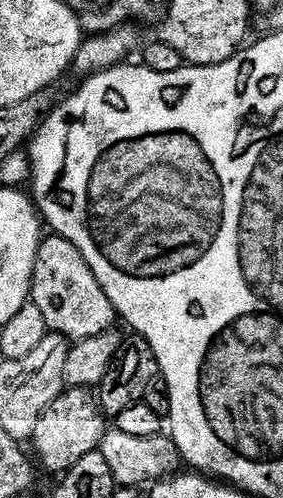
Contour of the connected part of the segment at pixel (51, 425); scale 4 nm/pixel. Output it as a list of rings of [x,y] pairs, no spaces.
[[[72,386],[66,389],[63,389],[62,393],[60,393],[54,400],[52,400],[52,404],[48,405],[48,408],[45,408],[43,414],[40,416],[40,420],[37,421],[37,425],[32,429],[32,435],[34,435],[34,450],[33,453],[36,455],[38,453],[38,458],[43,462],[44,465],[47,466],[50,470],[58,470],[57,472],[65,472],[68,468],[72,468],[72,464],[76,464],[76,460],[80,460],[80,456],[88,456],[88,452],[92,452],[93,450],[98,449],[98,445],[100,444],[100,440],[102,439],[102,435],[106,433],[108,429],[108,422],[106,423],[102,417],[104,417],[103,411],[100,409],[100,402],[97,397],[94,398],[89,394],[91,392],[85,386]]]

